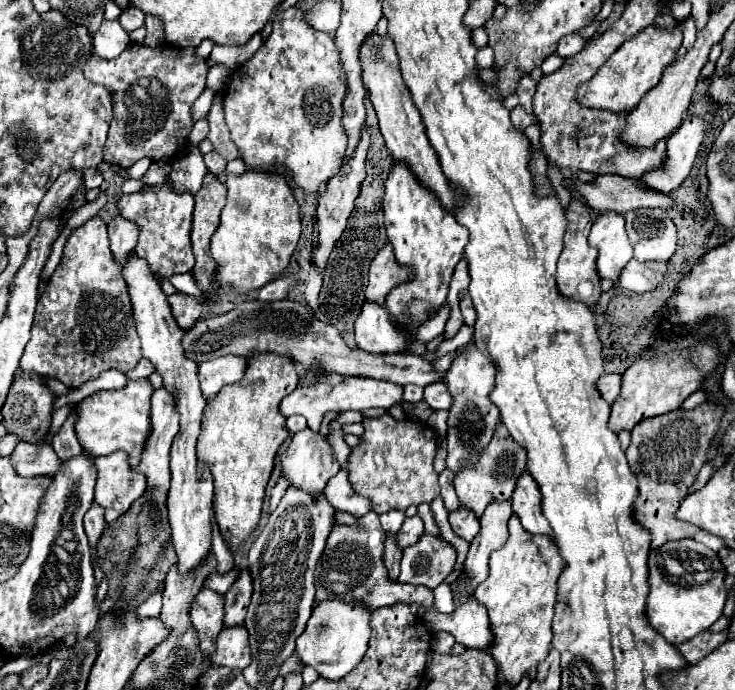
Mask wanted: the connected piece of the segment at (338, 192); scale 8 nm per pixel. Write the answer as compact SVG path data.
M365 124L365 130L361 130L361 146L357 146L357 150L353 152L353 158L349 158L349 162L345 162L341 166L341 170L327 182L327 188L325 188L325 192L319 198L319 204L317 204L319 246L313 252L313 262L317 264L319 270L325 268L325 262L327 262L333 246L339 240L339 236L343 234L343 230L347 226L347 218L353 212L353 202L359 196L361 182L365 180L365 156L367 156L367 148L369 148L369 126Z

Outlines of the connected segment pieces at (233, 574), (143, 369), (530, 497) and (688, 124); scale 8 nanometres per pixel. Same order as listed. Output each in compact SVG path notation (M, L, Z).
M236 569L229 570L227 574L213 574L209 576L205 586L217 594L225 594L231 588L231 584L237 580L237 576L239 576L239 570Z
M141 358L141 362L127 372L127 378L129 380L137 380L137 378L149 378L149 374L155 370L155 366L147 360L147 358Z
M523 470L513 490L513 512L519 516L523 528L531 534L551 534L549 522L541 514L541 492L529 470Z
M687 116L681 122L681 126L675 130L675 134L671 134L667 140L667 158L665 158L663 168L647 172L641 178L641 182L647 188L669 194L691 172L691 166L695 162L697 150L705 134L707 134L705 120L699 116Z

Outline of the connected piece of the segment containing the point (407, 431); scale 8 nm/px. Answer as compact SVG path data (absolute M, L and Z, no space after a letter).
M389 414L379 418L365 418L365 434L357 448L349 454L347 474L353 490L373 500L373 510L383 514L393 508L405 510L411 504L431 502L439 496L437 472L433 470L437 436L435 432L411 418L395 420Z

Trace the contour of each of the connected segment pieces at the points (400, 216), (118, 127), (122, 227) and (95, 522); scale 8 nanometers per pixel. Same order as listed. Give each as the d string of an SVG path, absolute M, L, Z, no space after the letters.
M393 162L391 166L389 178L385 182L383 214L387 238L393 244L397 262L409 264L413 268L413 280L389 292L389 312L393 316L401 316L405 304L413 298L427 300L435 310L441 308L447 298L453 268L463 258L463 248L469 242L469 230L465 230L465 226L461 226L455 216L443 208L441 200L417 180L413 170L405 162Z
M129 44L123 54L115 60L103 60L95 54L89 58L89 62L83 66L83 74L87 82L101 84L113 94L113 120L109 128L107 142L103 146L103 160L109 164L119 164L121 168L131 166L133 162L141 158L151 158L153 162L159 162L161 158L181 158L189 152L189 132L193 126L191 106L205 90L205 76L207 76L207 62L205 58L199 58L195 54L195 48L177 48L177 46L157 46L147 48L141 44Z
M113 218L107 224L109 230L109 240L111 240L111 250L113 256L117 258L119 264L125 262L125 258L129 256L129 250L135 248L137 238L139 238L139 226L135 222L129 222L127 218Z
M93 504L85 514L85 534L91 546L97 546L97 538L101 538L101 530L105 530L107 522L103 518L103 510L99 504Z

